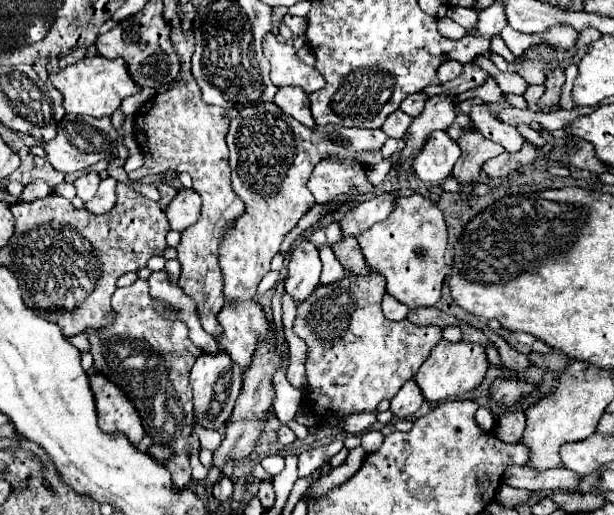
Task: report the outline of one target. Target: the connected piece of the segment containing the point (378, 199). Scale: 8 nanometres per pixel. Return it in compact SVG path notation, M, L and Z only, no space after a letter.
M392 192L374 194L368 200L362 200L354 208L346 210L346 214L340 220L342 234L358 236L360 232L364 232L364 228L370 228L374 222L384 220L392 212L392 208L394 208L392 204L396 202L396 198L398 196L394 196Z

